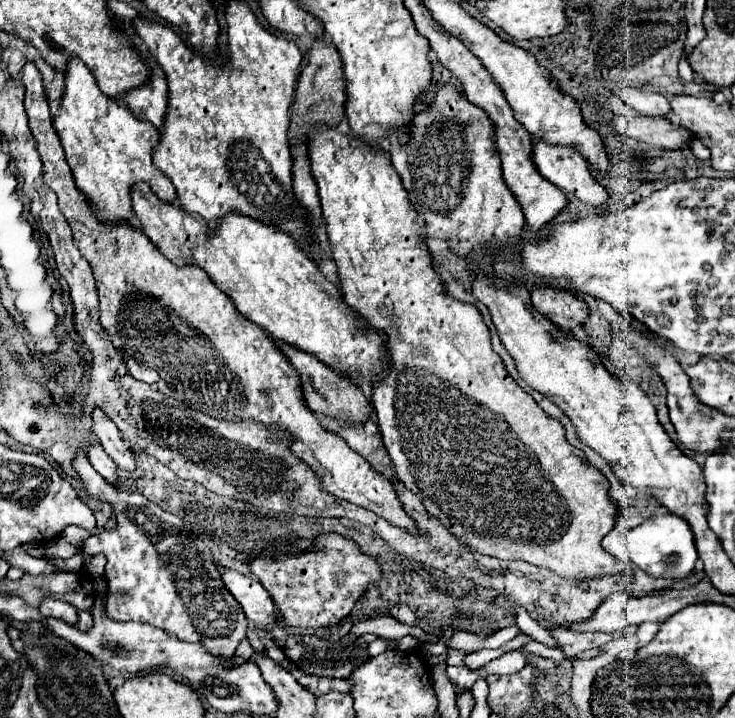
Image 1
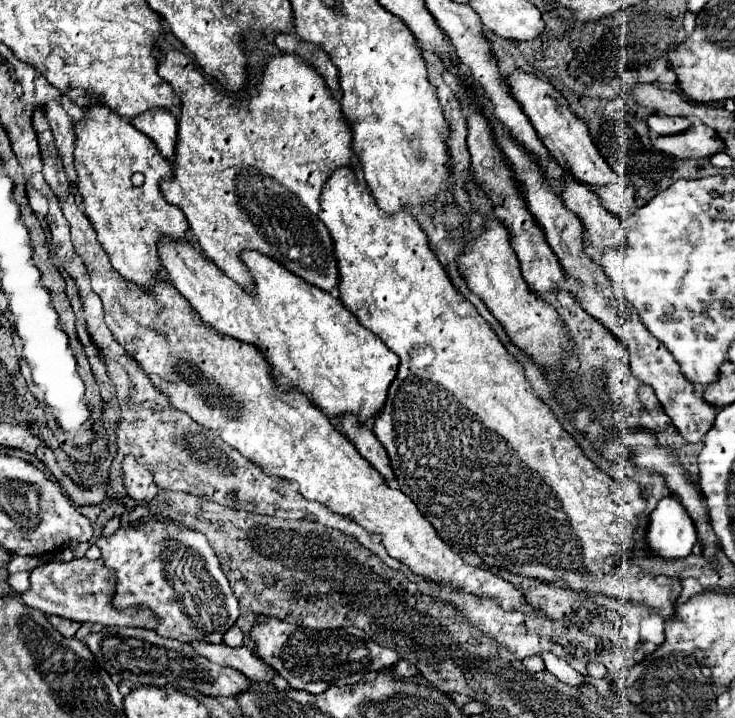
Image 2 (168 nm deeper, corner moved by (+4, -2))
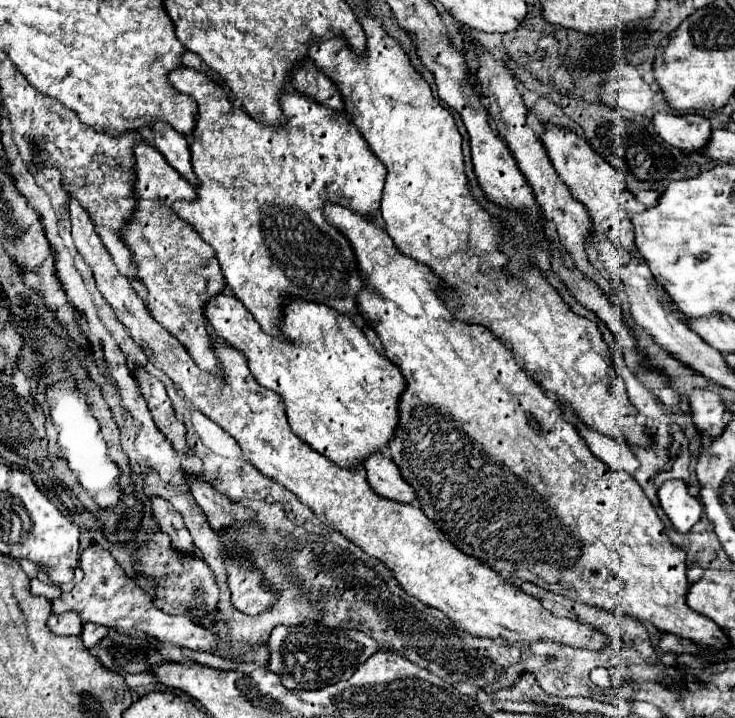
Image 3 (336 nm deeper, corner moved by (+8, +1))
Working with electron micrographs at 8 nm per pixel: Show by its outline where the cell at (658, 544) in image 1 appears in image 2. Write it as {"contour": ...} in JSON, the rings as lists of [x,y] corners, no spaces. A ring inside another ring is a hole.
{"contour":[[[665,496],[659,500],[651,514],[651,524],[647,532],[647,546],[655,556],[677,560],[691,554],[697,542],[697,530],[687,516],[687,510],[679,504],[675,496]]]}

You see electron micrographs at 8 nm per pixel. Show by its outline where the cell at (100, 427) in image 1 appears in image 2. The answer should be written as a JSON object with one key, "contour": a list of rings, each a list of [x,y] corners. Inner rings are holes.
{"contour":[[[129,456],[125,458],[123,472],[125,472],[125,488],[133,500],[149,504],[159,494],[153,474],[149,470],[145,470],[141,464],[137,464],[133,458],[129,458]]]}

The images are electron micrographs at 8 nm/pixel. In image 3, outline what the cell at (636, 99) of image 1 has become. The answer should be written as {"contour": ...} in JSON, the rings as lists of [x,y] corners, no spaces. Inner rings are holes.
{"contour":[[[655,113],[653,127],[655,127],[655,133],[665,143],[681,151],[699,149],[699,145],[707,141],[707,133],[711,133],[709,121],[703,115],[695,115],[695,113],[685,113],[685,115]]]}

